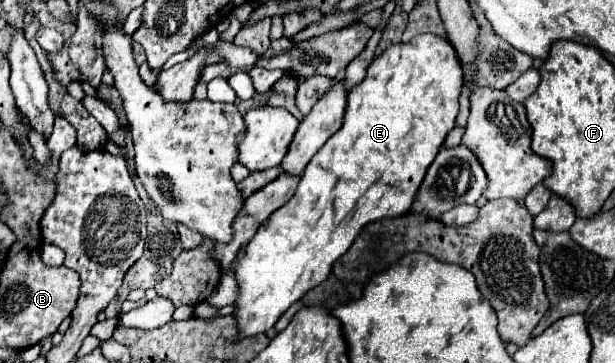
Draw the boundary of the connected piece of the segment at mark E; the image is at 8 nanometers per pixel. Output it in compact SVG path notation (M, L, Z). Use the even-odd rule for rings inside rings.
M421 34L409 44L393 44L369 64L365 80L349 92L341 128L339 122L345 104L343 82L337 82L333 90L313 106L313 110L299 124L295 138L281 162L281 170L291 176L301 176L301 170L305 170L299 186L291 200L261 224L257 234L245 246L243 258L237 260L235 280L239 286L239 296L233 304L233 316L239 328L239 338L257 336L259 332L273 328L293 302L301 300L311 288L323 284L331 274L333 262L349 250L363 226L381 218L401 216L411 208L429 164L435 160L445 136L455 128L461 88L463 68L455 56L455 48L449 44L449 40Z

